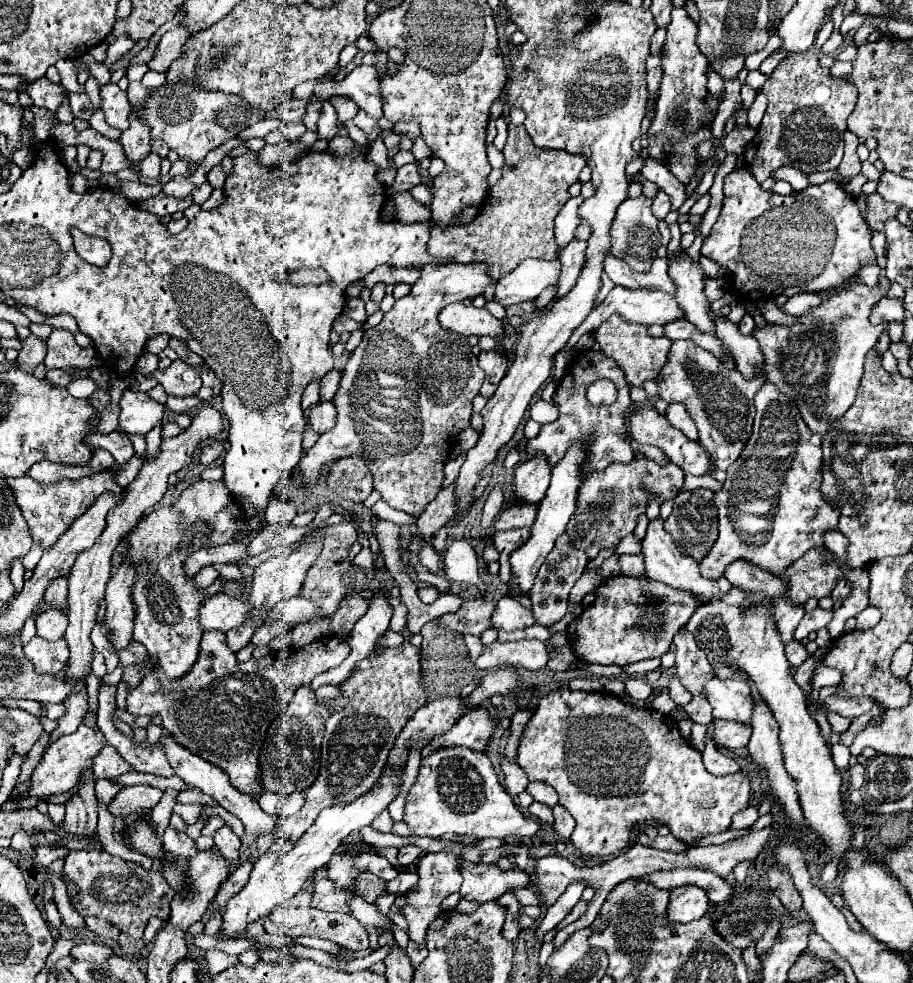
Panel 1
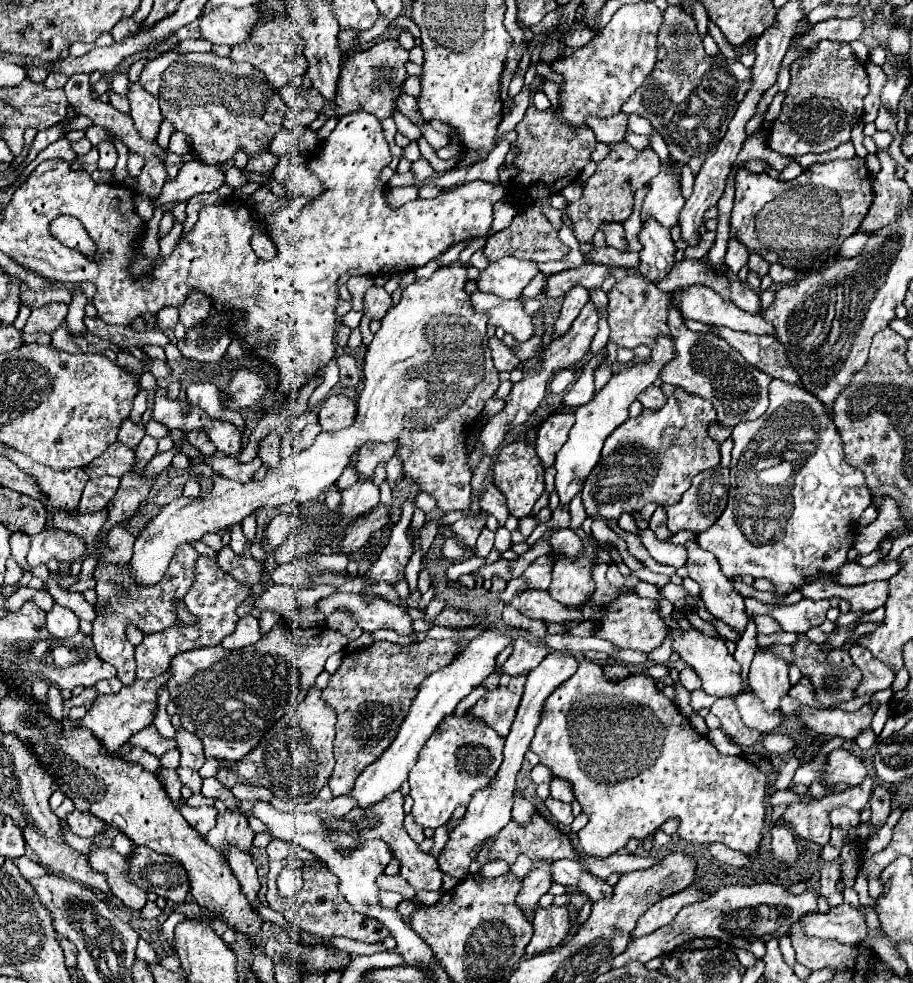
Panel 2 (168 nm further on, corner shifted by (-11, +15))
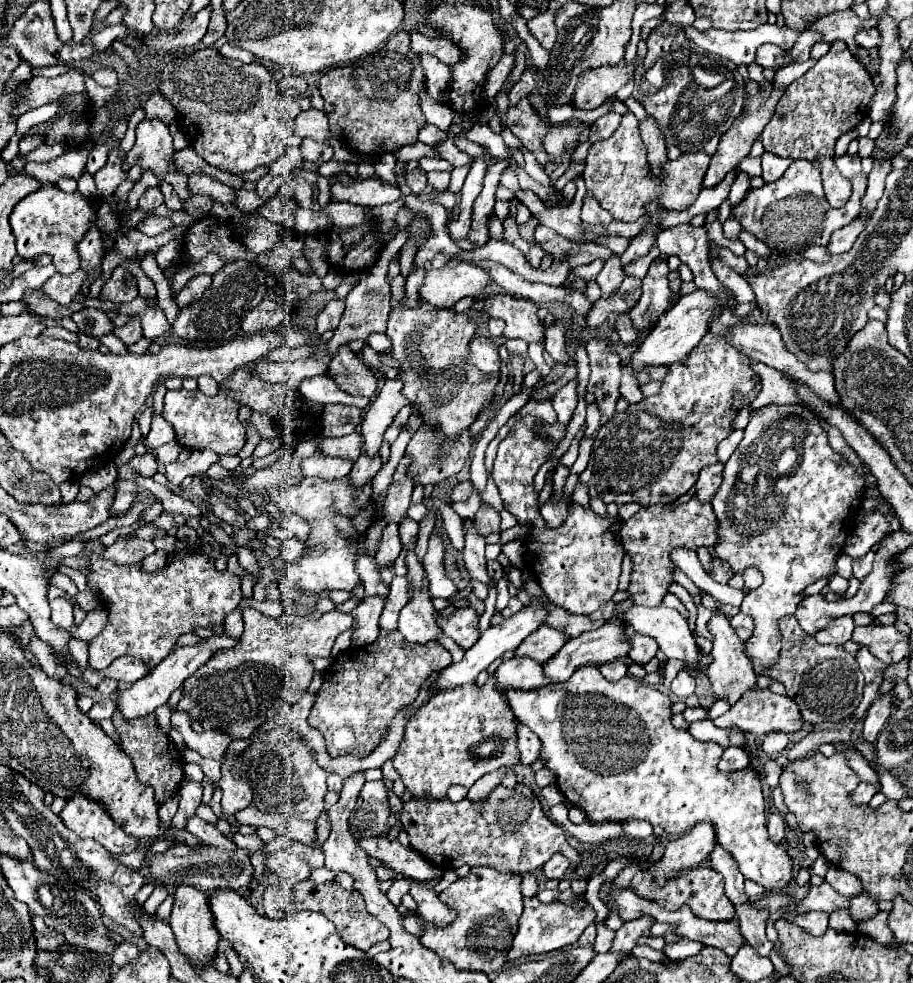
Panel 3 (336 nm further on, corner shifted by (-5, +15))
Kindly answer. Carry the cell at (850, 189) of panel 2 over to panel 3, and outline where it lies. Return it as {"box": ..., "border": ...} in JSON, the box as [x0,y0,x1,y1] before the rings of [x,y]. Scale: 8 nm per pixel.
{"box":[730,154,866,258],"border":[[[844,154],[836,158],[834,164],[840,170],[840,174],[848,178],[852,184],[852,196],[840,210],[832,208],[826,200],[822,174],[820,174],[820,162],[796,160],[776,182],[764,184],[762,188],[748,190],[748,196],[744,196],[742,204],[732,206],[730,216],[734,216],[744,230],[748,230],[758,240],[762,240],[776,256],[786,256],[786,258],[792,254],[800,256],[812,244],[826,246],[830,242],[832,232],[836,232],[838,228],[844,228],[850,220],[858,216],[858,208],[866,192],[866,174],[862,172],[858,154]]]}

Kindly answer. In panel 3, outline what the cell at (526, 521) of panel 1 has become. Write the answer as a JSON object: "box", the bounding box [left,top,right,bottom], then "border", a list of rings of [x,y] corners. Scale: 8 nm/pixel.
{"box":[450,482,474,502],"border":[[[458,482],[458,484],[450,490],[450,500],[452,500],[452,502],[466,502],[472,492],[474,492],[472,482]]]}

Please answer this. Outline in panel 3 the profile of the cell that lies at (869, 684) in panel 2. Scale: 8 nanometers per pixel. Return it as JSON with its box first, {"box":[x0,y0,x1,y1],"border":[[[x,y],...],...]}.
{"box":[854,646,886,684],"border":[[[860,646],[854,656],[858,660],[858,666],[860,666],[864,678],[866,678],[866,684],[870,684],[878,674],[882,674],[886,670],[886,664],[880,658],[872,656],[866,646]]]}

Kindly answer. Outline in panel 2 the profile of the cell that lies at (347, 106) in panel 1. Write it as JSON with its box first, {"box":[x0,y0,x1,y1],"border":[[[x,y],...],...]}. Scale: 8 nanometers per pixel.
{"box":[336,40,408,120],"border":[[[384,40],[374,44],[370,50],[354,52],[350,54],[340,70],[338,88],[336,88],[336,116],[346,116],[354,110],[364,110],[374,114],[378,120],[392,118],[396,112],[396,100],[400,98],[402,84],[408,78],[406,74],[406,62],[408,62],[408,50],[400,46],[398,40]]]}

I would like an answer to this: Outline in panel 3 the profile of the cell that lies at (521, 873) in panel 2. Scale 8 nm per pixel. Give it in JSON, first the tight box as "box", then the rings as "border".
{"box":[520,874,538,898],"border":[[[526,874],[526,876],[522,876],[520,888],[522,888],[522,894],[524,894],[526,898],[534,896],[534,894],[536,894],[536,890],[538,890],[538,882],[536,882],[536,874]]]}

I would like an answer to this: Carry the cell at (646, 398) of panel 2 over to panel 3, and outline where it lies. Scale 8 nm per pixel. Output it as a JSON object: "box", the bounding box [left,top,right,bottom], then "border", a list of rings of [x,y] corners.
{"box":[620,372,644,404],"border":[[[622,372],[622,382],[620,382],[620,394],[630,402],[630,404],[636,404],[644,398],[644,394],[640,392],[640,386],[638,386],[638,380],[634,376],[630,376],[628,372]]]}

